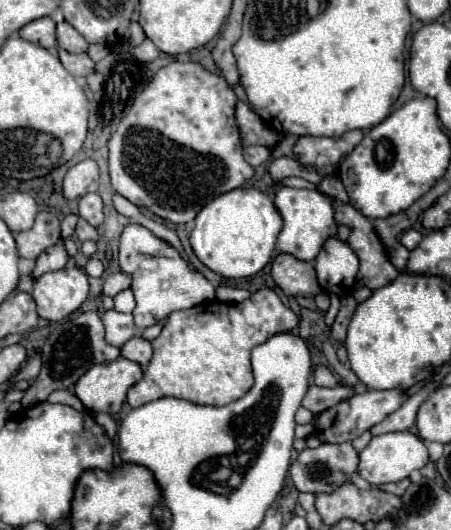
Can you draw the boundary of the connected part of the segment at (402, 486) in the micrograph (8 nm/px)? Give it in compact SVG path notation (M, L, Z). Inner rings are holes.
M403 479L403 481L397 481L397 483L385 483L381 489L387 491L387 493L393 493L393 495L403 495L409 485L411 485L411 481Z

